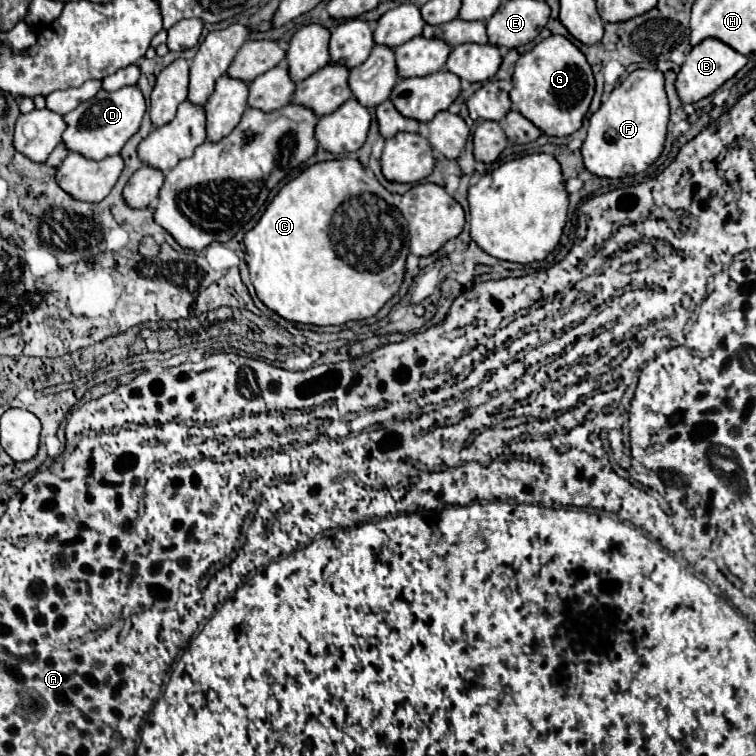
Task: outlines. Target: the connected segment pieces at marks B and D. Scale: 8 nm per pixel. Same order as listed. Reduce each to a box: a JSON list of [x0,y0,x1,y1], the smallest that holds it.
[[676,39,748,103],[62,85,146,159]]

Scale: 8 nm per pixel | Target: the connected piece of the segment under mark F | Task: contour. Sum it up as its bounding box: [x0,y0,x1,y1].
[582,69,668,177]

